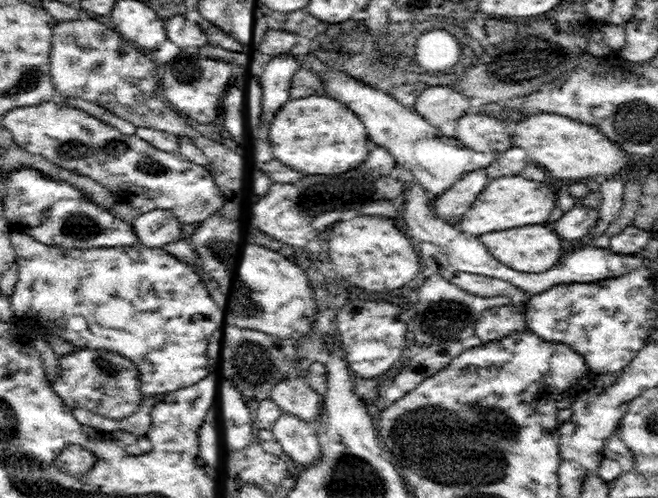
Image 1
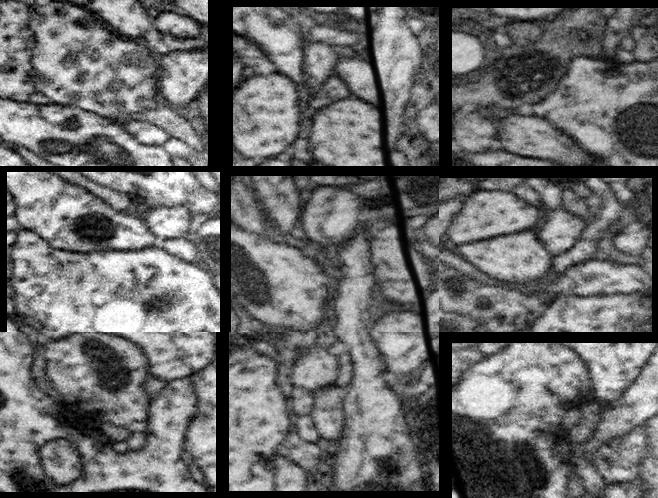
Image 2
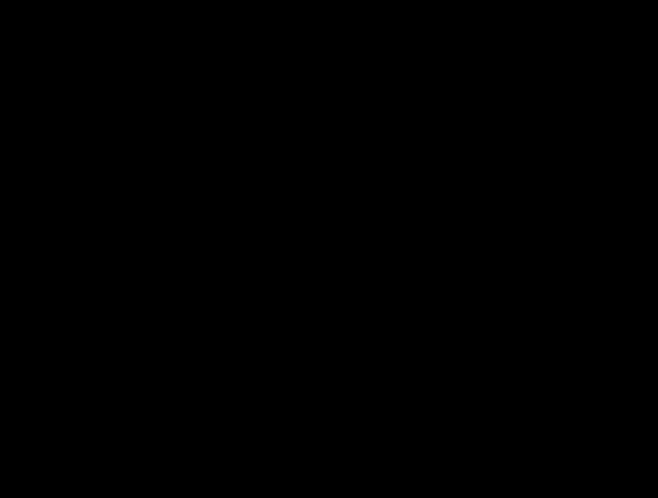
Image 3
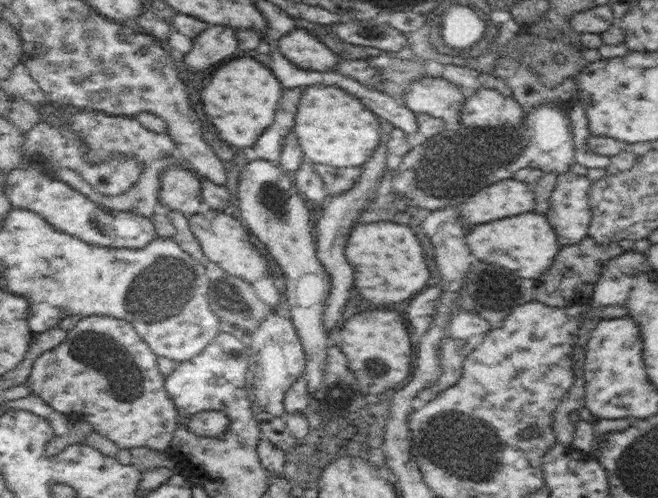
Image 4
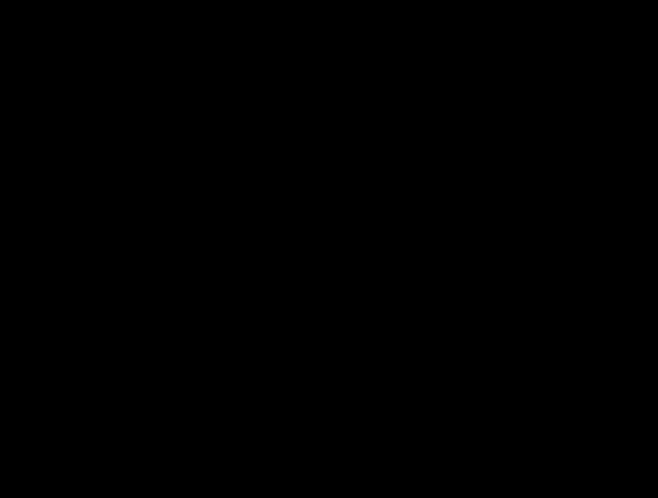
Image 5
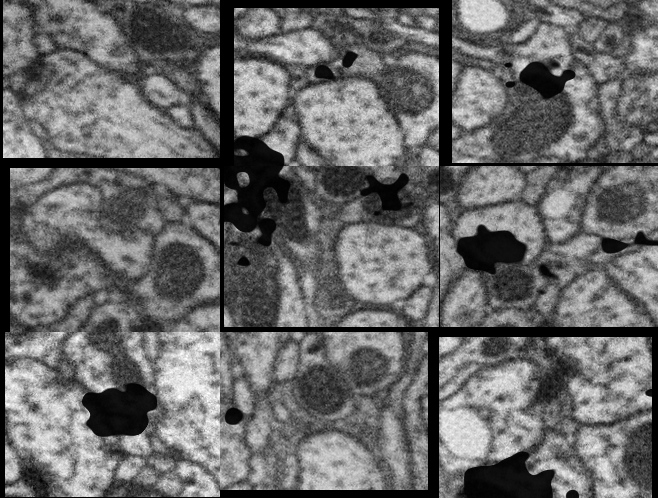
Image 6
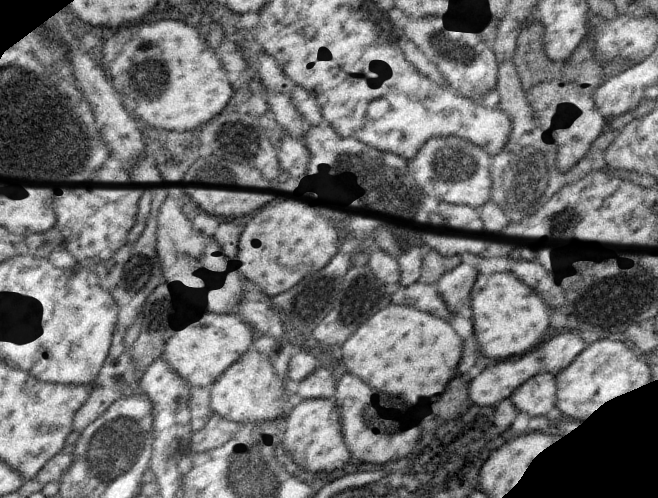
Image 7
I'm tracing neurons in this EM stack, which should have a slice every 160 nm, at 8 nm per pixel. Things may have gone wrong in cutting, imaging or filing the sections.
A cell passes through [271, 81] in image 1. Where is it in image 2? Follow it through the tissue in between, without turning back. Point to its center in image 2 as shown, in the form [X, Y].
[319, 60]

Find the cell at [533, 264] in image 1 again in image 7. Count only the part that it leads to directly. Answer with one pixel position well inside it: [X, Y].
[199, 351]

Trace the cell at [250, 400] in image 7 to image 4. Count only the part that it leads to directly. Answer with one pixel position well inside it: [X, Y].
[508, 198]

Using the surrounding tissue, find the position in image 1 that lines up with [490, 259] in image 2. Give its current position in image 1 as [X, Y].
[498, 246]

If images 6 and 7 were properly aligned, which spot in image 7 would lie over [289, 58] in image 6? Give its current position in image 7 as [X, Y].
[490, 368]

